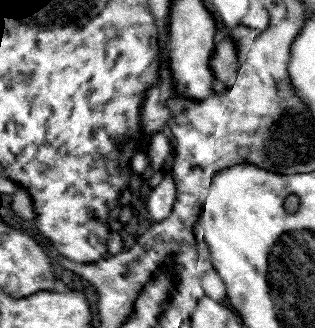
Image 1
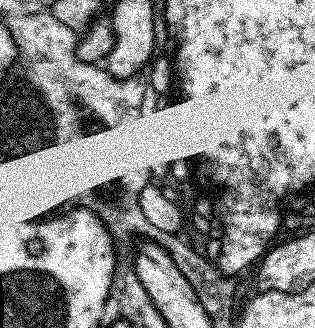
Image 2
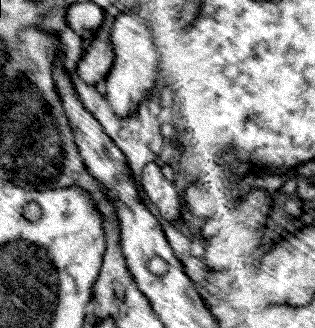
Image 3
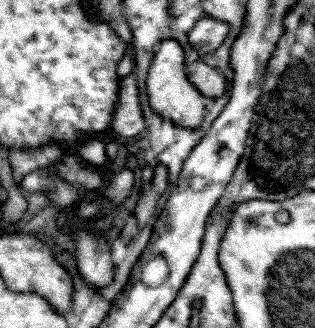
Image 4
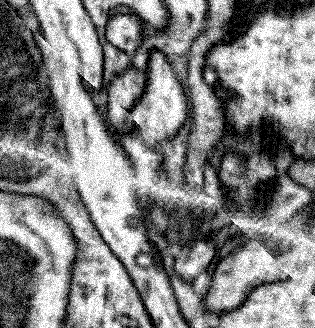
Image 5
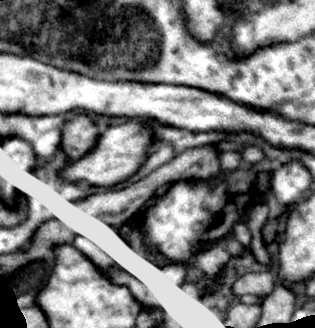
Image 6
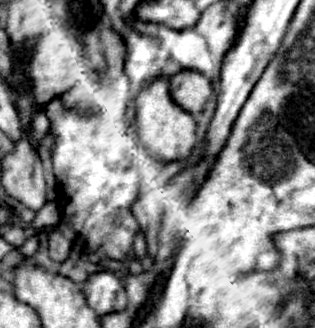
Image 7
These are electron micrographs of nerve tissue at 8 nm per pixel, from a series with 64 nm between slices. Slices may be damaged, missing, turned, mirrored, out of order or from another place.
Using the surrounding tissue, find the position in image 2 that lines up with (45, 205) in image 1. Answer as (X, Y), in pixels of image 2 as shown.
(267, 217)

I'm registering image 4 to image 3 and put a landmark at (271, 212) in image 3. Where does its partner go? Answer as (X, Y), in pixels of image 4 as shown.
(44, 204)

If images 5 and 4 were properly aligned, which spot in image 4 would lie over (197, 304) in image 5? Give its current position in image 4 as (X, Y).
(83, 315)

